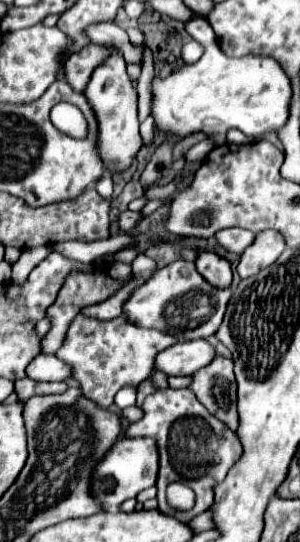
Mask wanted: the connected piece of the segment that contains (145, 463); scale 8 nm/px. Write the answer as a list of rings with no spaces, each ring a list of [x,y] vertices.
[[[125,437],[117,441],[113,453],[101,461],[97,467],[97,477],[93,477],[93,495],[101,501],[105,511],[119,511],[119,505],[131,497],[137,497],[143,489],[157,483],[159,473],[159,449],[157,441],[151,437]]]

